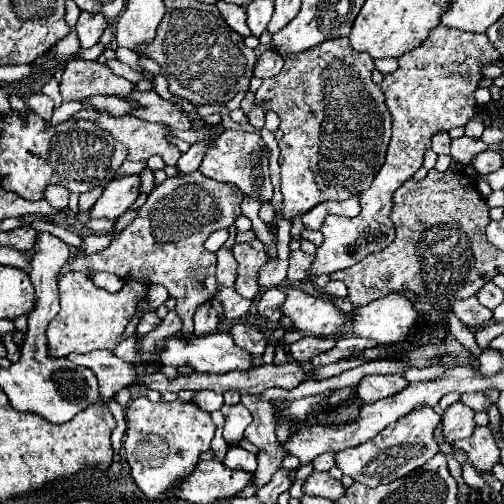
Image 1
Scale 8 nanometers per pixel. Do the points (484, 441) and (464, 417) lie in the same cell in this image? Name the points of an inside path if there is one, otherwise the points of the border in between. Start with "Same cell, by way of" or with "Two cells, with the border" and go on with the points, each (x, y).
Two cells, with the border (453, 444), (456, 440), (461, 440), (464, 438), (468, 438), (468, 436), (471, 436), (474, 433), (474, 430), (477, 428), (477, 426)

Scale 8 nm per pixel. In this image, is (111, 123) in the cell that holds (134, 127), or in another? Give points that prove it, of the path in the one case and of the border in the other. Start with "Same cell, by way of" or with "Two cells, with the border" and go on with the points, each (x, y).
Same cell, by way of (123, 129)

